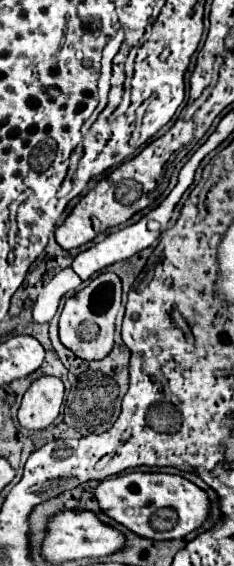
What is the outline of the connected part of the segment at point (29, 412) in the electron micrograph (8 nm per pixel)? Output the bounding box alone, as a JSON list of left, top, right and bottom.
[18,376,64,430]

